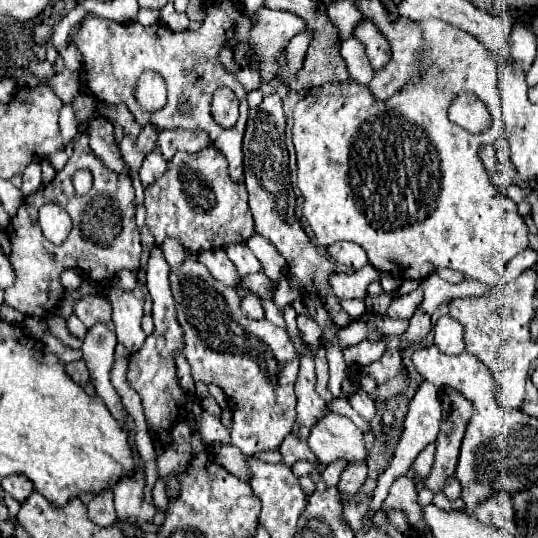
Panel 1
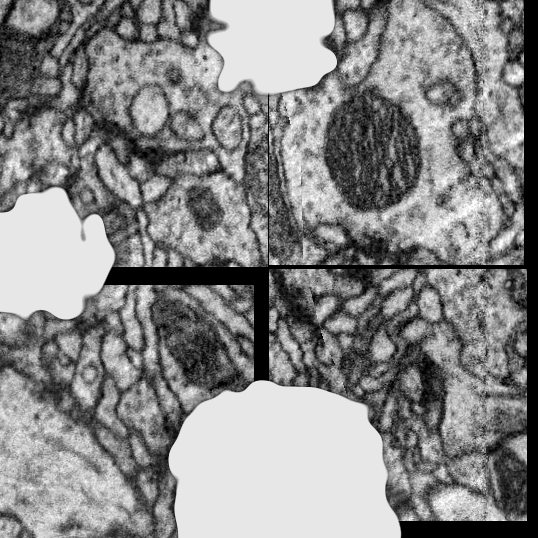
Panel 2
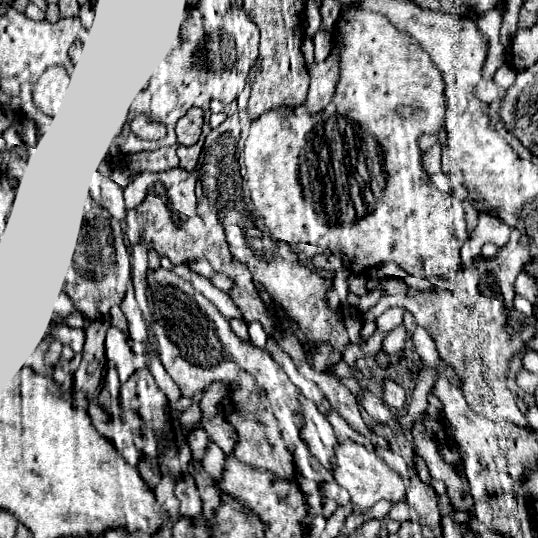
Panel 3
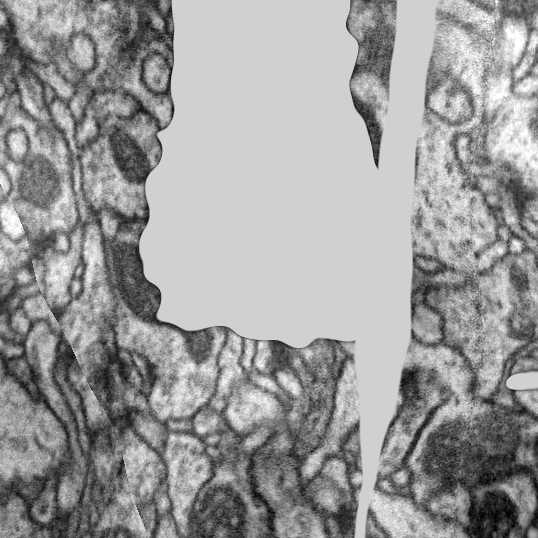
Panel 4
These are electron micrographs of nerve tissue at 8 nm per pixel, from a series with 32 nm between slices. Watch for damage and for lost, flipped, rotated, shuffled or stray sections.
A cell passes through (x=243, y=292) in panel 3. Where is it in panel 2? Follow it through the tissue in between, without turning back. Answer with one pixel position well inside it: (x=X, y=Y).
(x=207, y=218)

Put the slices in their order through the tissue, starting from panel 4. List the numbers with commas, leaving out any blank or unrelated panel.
4, 1, 2, 3

